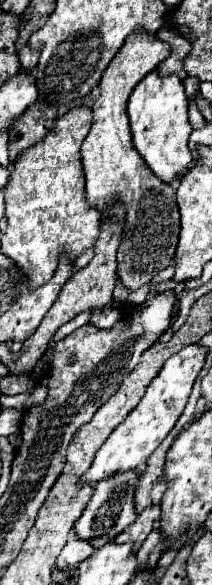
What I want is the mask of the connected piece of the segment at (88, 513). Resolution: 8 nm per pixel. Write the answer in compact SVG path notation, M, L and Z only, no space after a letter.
M124 471L120 475L112 475L112 479L104 479L104 483L96 483L92 501L84 509L82 517L74 525L74 533L92 543L94 549L102 547L104 543L112 541L116 535L120 535L128 525L136 519L136 509L132 507L132 491L136 491L136 475L140 471Z

